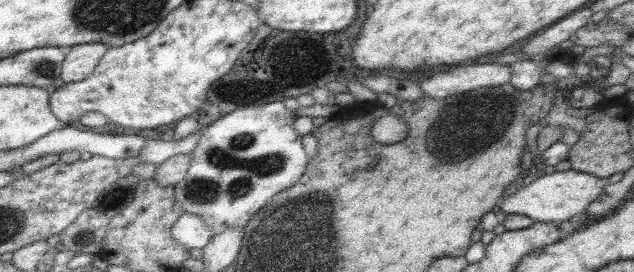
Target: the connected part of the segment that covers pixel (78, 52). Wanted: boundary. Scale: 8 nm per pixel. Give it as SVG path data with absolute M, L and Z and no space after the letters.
M103 43L75 44L67 48L59 78L64 83L77 82L89 76L109 46Z

